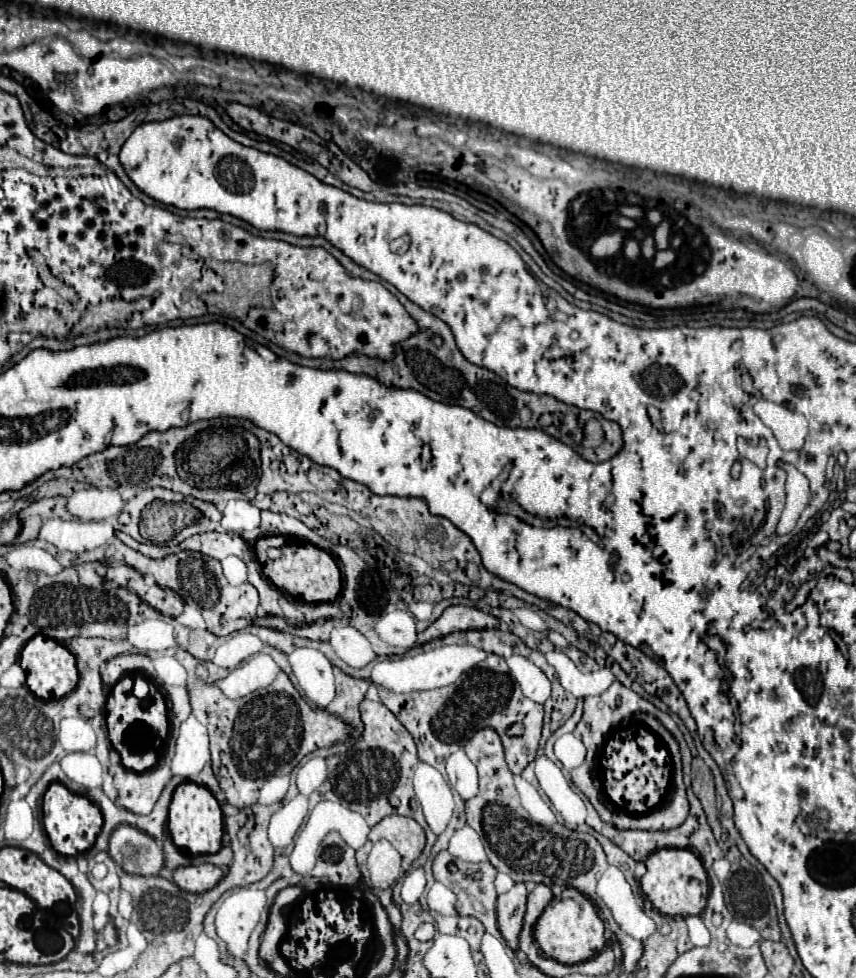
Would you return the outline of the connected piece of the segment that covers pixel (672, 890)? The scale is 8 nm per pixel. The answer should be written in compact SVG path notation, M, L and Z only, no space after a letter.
M665 848L653 852L645 860L647 872L641 878L641 888L651 904L665 916L695 916L705 908L709 884L701 860L691 850Z

